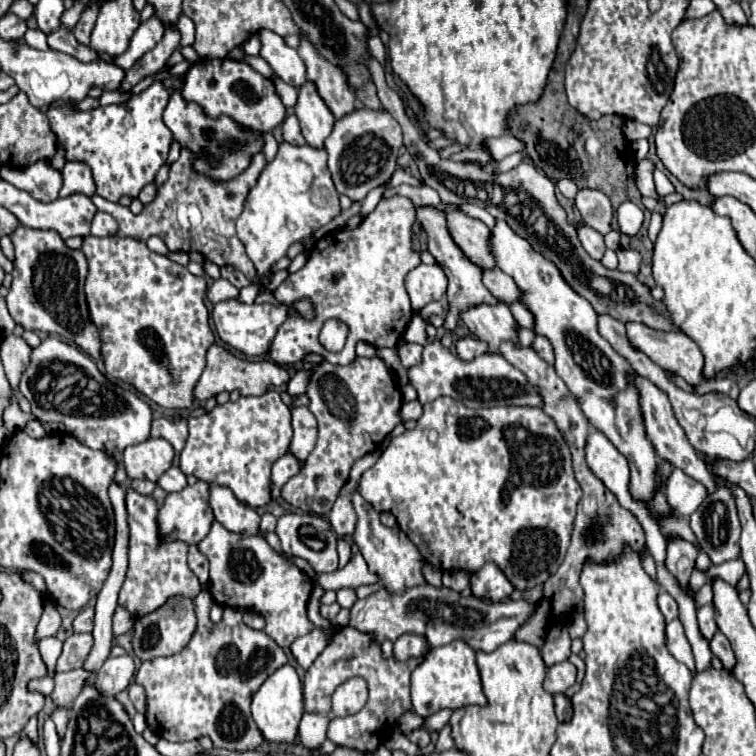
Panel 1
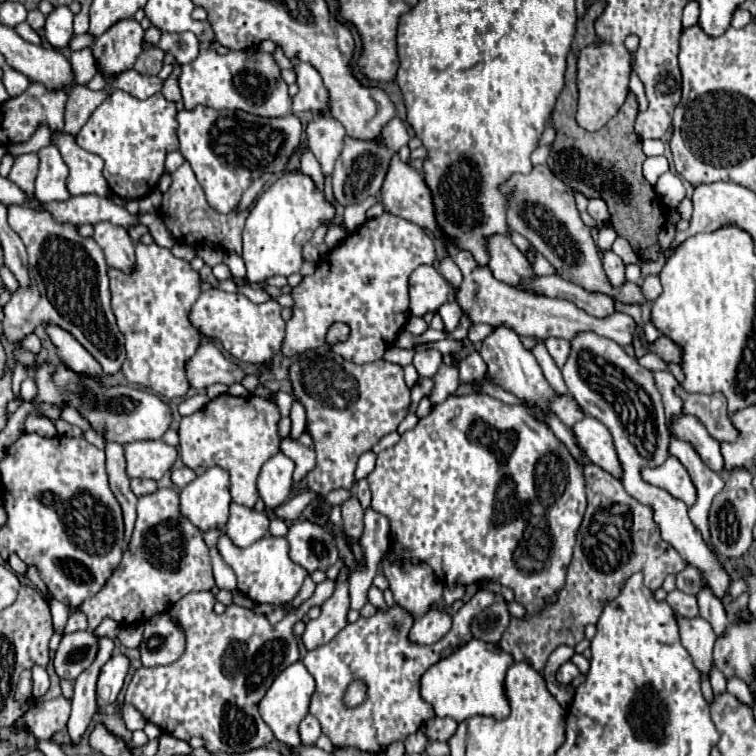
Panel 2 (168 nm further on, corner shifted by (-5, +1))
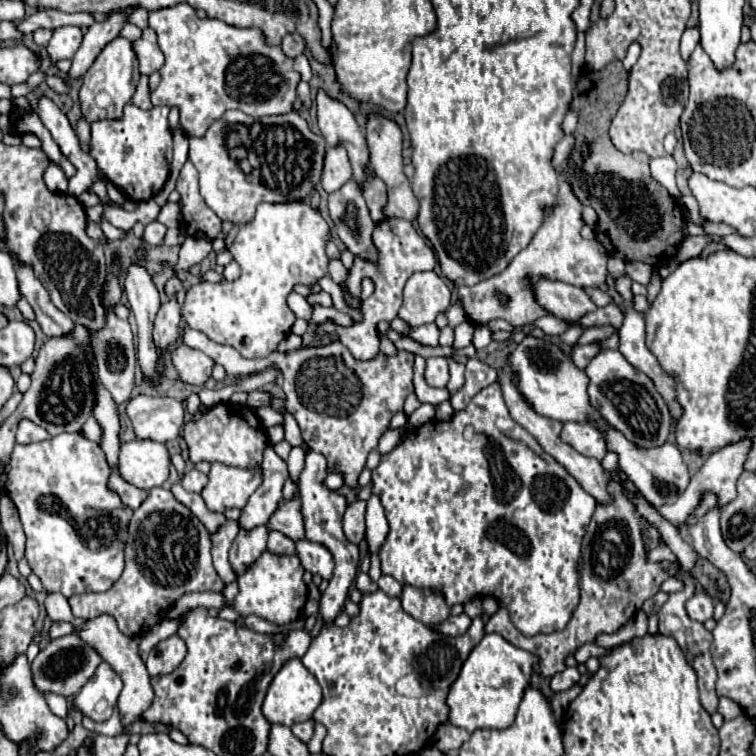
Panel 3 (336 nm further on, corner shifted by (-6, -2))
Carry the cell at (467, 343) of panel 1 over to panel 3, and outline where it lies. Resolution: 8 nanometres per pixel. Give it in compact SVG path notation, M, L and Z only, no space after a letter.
M469 358L467 370L465 370L465 386L451 398L453 410L455 412L463 410L479 390L487 388L495 380L497 380L497 372L493 368L489 368L485 362L477 360L477 358Z

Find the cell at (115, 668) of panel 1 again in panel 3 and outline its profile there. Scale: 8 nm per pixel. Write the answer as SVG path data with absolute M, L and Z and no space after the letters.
M101 662L87 684L73 696L71 706L75 712L95 722L105 722L113 714L121 686L119 676L107 666L107 662Z

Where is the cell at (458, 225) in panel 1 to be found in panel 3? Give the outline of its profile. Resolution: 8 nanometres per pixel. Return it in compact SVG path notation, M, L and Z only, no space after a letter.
M539 280L535 284L535 296L541 306L545 306L557 318L567 320L569 324L579 324L577 320L597 310L597 306L591 302L583 288L565 282Z

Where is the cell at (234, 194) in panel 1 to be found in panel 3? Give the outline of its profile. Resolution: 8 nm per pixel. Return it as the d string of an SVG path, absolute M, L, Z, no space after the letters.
M185 162L179 172L177 192L181 194L183 204L183 228L189 236L203 236L207 240L225 238L221 232L221 220L213 210L207 208L205 200L199 194L197 170L191 162Z

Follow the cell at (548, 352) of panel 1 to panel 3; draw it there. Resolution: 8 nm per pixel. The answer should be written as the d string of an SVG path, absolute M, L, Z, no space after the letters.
M593 342L593 344L587 344L587 346L575 346L573 348L573 352L571 352L571 358L573 358L573 362L575 362L575 366L577 368L585 368L587 366L587 362L591 360L591 358L595 358L595 354L599 354L603 348L597 344L597 342Z

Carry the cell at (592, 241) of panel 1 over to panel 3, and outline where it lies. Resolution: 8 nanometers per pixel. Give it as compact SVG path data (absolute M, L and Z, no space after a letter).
M623 276L623 278L615 280L615 288L623 296L625 308L627 308L623 326L619 328L619 352L627 358L627 362L633 368L645 372L653 380L655 388L665 398L665 402L671 410L671 416L679 418L681 406L675 400L675 384L673 384L671 376L659 366L659 362L655 362L655 356L651 354L651 350L647 350L647 346L645 346L645 322L643 322L641 314L633 310L631 278Z

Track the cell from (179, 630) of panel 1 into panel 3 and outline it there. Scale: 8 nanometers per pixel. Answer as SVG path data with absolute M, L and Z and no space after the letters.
M173 634L165 640L161 640L147 658L147 670L151 676L163 676L173 672L185 658L187 646L179 634Z

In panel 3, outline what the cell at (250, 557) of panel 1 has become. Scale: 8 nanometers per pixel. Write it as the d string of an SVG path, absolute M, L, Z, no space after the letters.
M263 552L261 558L239 576L239 594L231 602L233 610L241 616L255 614L275 626L289 624L303 614L303 606L307 602L307 586L303 582L303 566L297 556L275 556L271 552Z

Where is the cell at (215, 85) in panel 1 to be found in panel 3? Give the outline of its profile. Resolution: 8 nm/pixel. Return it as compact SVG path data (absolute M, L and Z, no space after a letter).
M187 4L151 12L149 26L155 30L161 52L165 54L165 64L159 70L161 82L151 94L151 102L155 106L177 106L181 112L181 130L185 136L203 136L207 132L207 126L219 120L227 110L241 110L257 118L269 114L287 114L293 110L301 76L293 70L293 58L285 56L281 46L271 46L267 38L263 38L261 30L237 28L211 18L201 20Z

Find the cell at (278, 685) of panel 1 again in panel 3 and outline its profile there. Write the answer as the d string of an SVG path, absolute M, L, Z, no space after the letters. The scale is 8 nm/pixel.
M291 658L281 666L281 670L271 680L271 686L267 688L267 696L265 696L265 702L263 702L263 714L265 714L267 722L293 726L295 722L305 722L305 720L313 718L313 712L317 710L319 704L321 704L319 682L303 666L303 662L299 658Z

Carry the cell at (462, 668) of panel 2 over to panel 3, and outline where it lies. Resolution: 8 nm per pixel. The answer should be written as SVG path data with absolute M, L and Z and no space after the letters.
M485 634L483 640L473 648L467 662L463 664L457 680L453 682L447 704L451 708L449 722L453 726L465 728L467 732L475 730L503 730L509 728L515 720L517 706L523 698L525 688L531 682L533 666L539 658L523 648L513 646L499 634Z

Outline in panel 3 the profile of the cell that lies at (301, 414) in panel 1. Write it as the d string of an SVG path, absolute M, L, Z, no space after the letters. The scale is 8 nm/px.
M309 452L307 458L305 458L305 468L303 468L301 478L299 478L299 490L301 490L301 500L303 500L303 516L305 516L307 540L323 544L335 558L333 578L329 581L328 587L320 600L320 612L323 620L325 622L333 622L335 616L339 612L343 612L343 604L345 604L349 586L353 584L353 580L357 576L359 548L355 544L351 544L343 534L341 518L343 518L345 508L347 508L347 500L345 500L343 494L339 494L335 490L329 490L323 484L325 476L327 476L327 460L317 452Z

